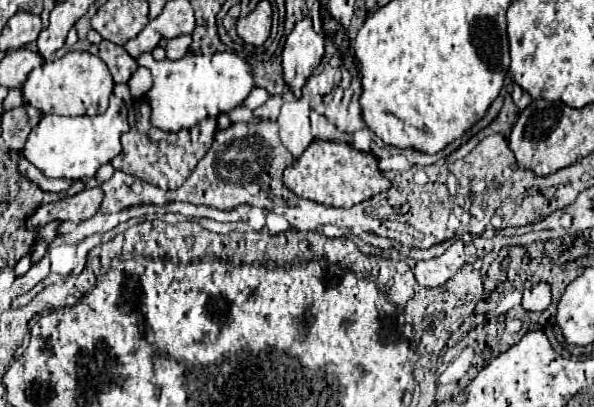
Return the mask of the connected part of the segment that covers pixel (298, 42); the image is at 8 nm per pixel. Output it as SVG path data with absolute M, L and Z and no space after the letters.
M304 17L294 25L282 49L282 77L296 97L300 97L306 79L320 65L322 55L324 37L312 29L312 19Z

